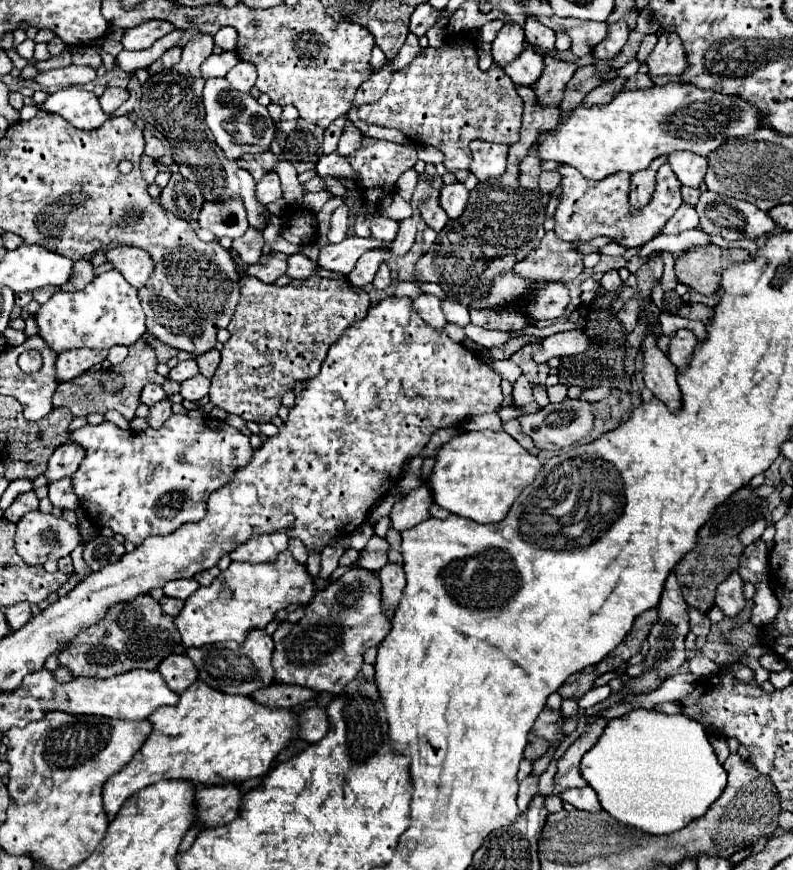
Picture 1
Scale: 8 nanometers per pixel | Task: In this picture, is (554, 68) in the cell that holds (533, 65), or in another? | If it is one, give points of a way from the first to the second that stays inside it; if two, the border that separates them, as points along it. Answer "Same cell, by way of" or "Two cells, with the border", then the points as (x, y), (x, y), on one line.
Two cells, with the border (532, 86), (541, 78), (541, 75), (543, 74), (545, 55)

